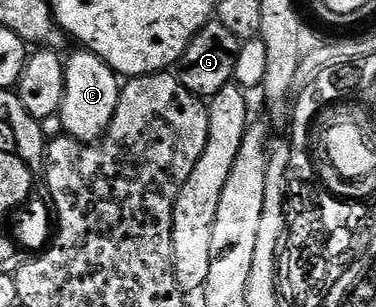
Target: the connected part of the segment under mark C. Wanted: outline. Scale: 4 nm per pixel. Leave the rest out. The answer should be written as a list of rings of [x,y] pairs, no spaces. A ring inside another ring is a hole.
[[[74,49],[65,60],[66,80],[64,81],[64,101],[60,112],[62,127],[67,136],[87,145],[98,142],[110,127],[116,113],[120,76],[98,55],[85,49]]]

